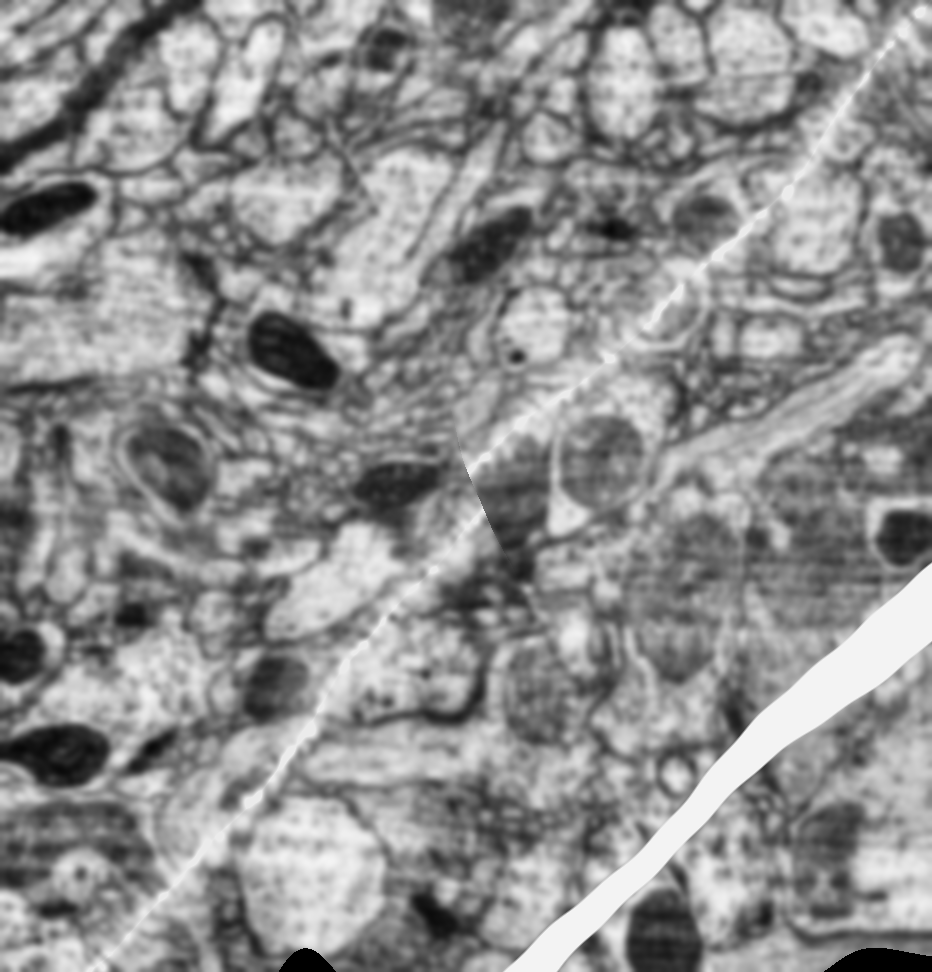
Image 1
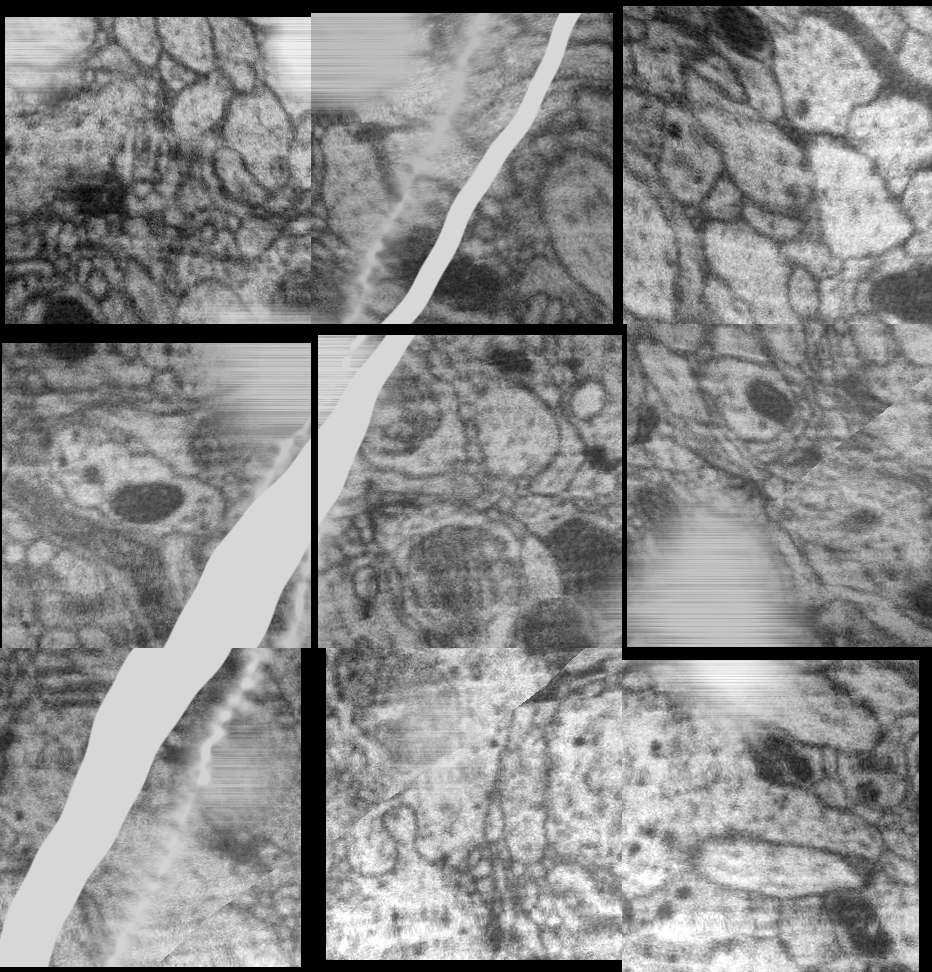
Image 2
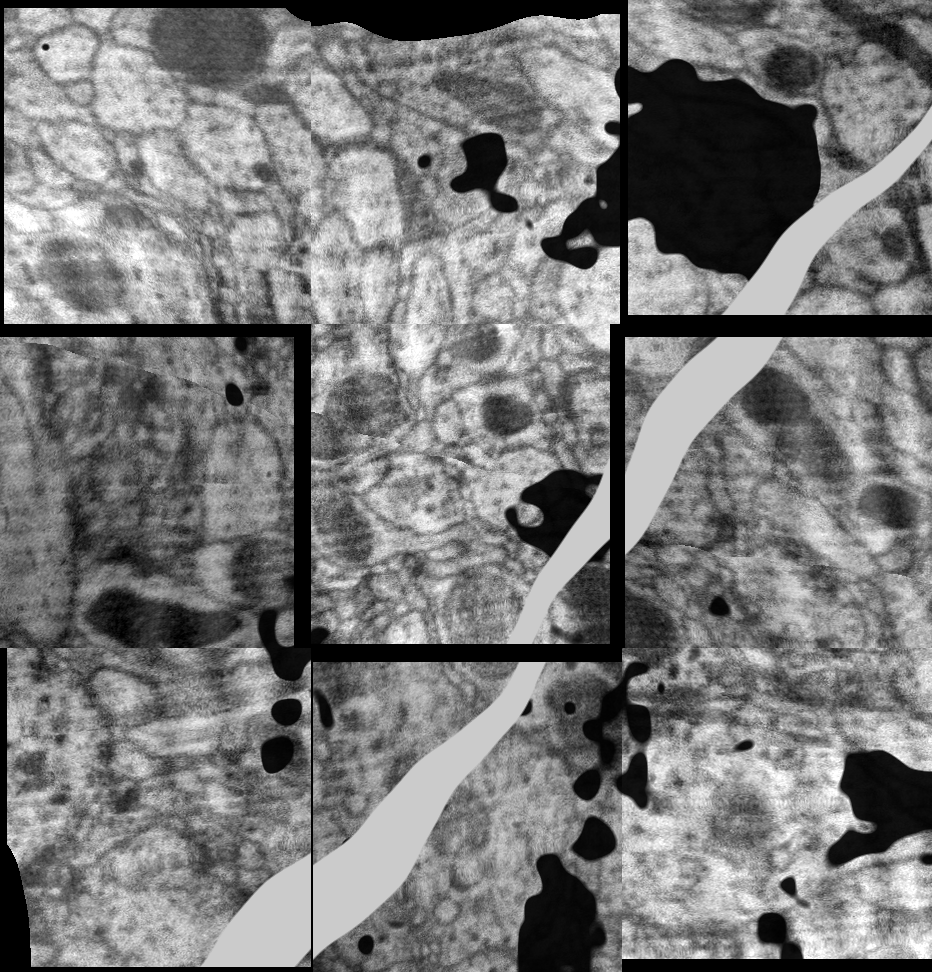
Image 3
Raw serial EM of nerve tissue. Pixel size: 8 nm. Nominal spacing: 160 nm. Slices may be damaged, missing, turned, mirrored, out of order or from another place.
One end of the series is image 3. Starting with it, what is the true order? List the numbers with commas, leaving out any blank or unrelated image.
3, 2, 1

